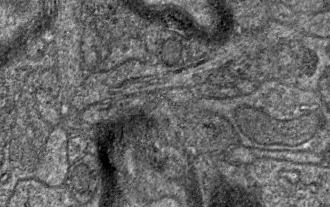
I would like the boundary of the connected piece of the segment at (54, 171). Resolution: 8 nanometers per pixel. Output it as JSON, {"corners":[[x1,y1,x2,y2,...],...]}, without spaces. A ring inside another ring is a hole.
{"corners":[[63,126,52,127,36,166,34,178,50,187,64,185,70,167,67,155,69,137,69,132]]}

